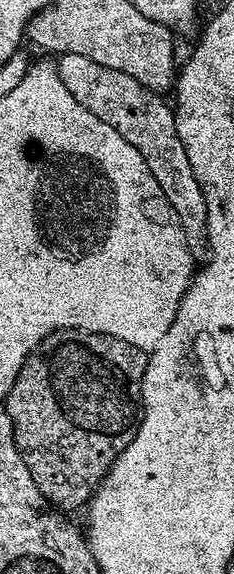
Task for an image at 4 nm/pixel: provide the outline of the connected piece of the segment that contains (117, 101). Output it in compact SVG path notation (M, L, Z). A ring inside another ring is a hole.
M61 54L58 55L57 65L65 88L73 92L73 100L77 100L81 108L89 108L89 112L93 112L97 120L105 120L109 128L117 128L117 132L121 132L121 136L125 136L125 140L129 140L133 148L144 154L149 172L153 172L153 180L161 184L165 200L169 200L173 212L177 212L192 259L206 259L209 253L207 205L197 184L197 176L193 176L193 164L189 164L189 156L185 156L181 136L177 136L174 109L168 103L166 106L164 99L154 90L137 84L133 76L125 76L125 72L105 68L85 56Z

